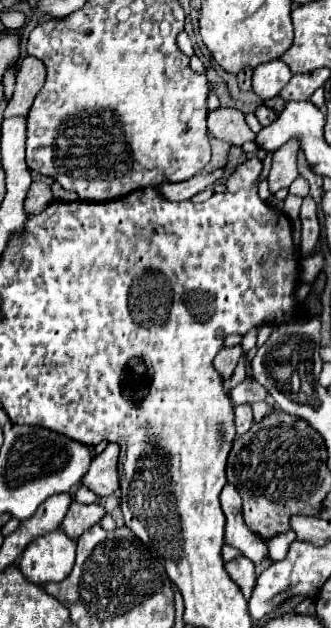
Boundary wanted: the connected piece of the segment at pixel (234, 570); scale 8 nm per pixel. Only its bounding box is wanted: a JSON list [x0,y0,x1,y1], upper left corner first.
[225,556,257,600]

